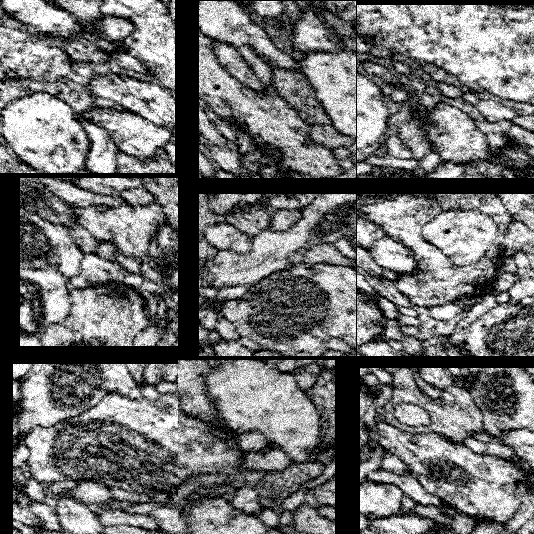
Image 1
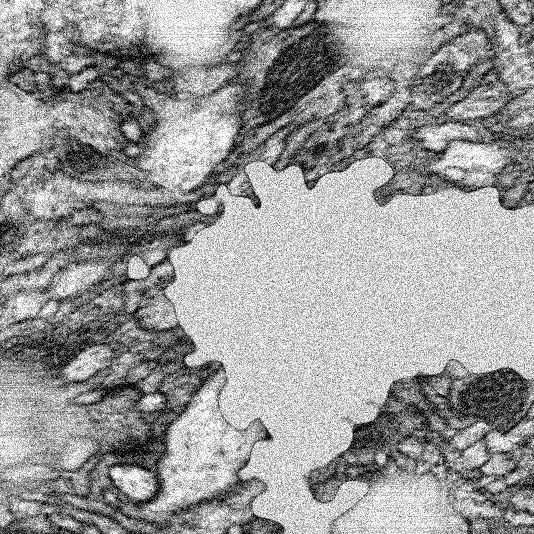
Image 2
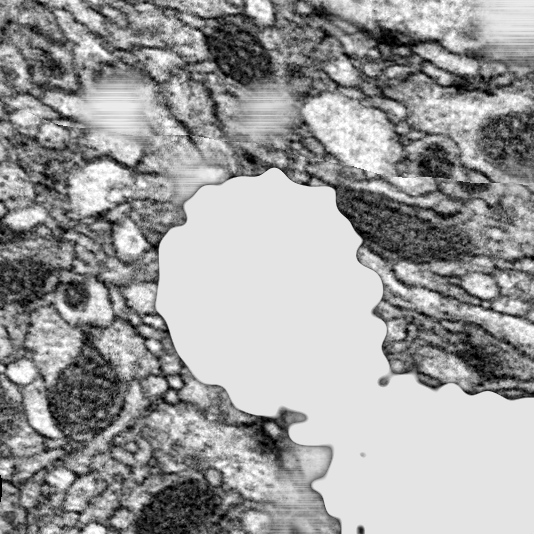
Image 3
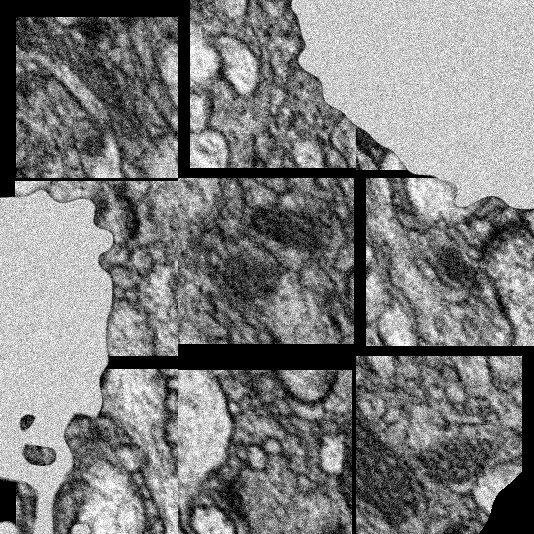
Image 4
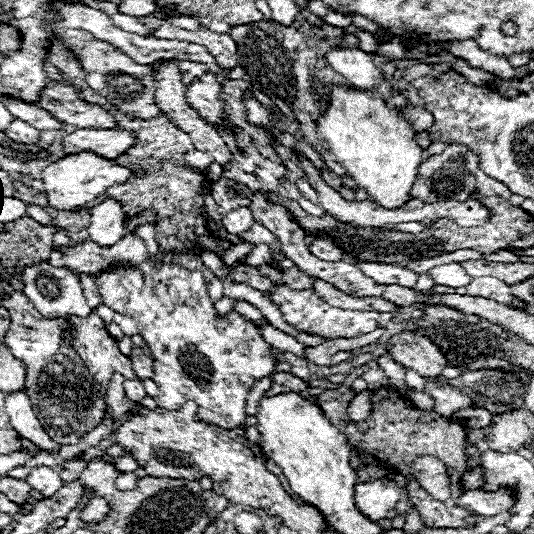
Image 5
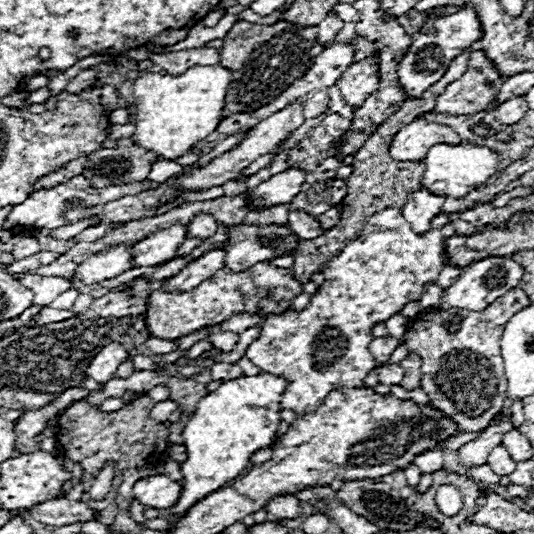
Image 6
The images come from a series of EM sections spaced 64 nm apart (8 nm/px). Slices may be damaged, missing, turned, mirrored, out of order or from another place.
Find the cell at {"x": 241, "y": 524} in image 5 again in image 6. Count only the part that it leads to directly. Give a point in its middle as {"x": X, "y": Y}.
{"x": 286, "y": 507}

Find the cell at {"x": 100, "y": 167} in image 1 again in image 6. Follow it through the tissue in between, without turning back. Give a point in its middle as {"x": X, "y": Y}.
{"x": 420, "y": 207}

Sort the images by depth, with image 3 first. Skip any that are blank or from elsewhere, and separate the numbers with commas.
3, 5, 2, 6, 4, 1

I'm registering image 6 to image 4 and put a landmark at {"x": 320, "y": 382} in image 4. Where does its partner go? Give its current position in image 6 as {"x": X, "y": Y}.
{"x": 159, "y": 312}

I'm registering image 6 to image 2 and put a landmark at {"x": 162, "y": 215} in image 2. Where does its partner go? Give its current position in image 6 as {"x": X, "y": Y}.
{"x": 171, "y": 206}

